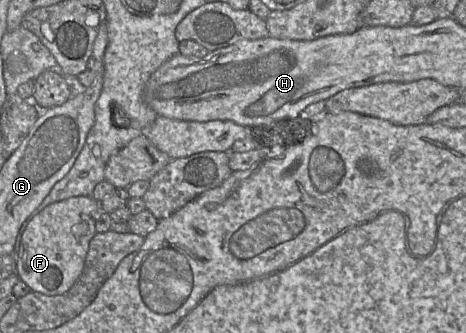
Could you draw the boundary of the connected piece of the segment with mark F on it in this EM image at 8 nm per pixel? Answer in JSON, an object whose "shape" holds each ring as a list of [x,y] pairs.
{"shape":[[[75,196],[54,202],[39,212],[27,225],[16,257],[16,274],[33,292],[61,295],[83,272],[91,239],[97,233],[95,222],[102,212],[92,196]]]}

